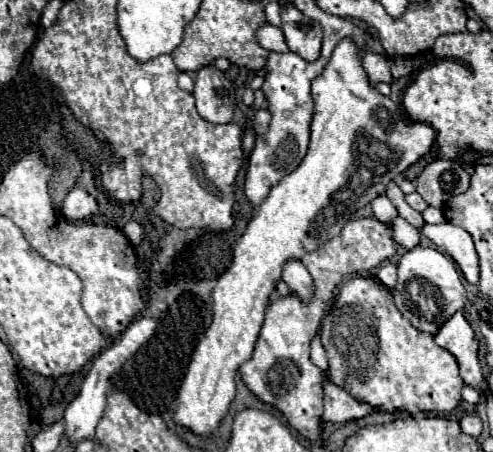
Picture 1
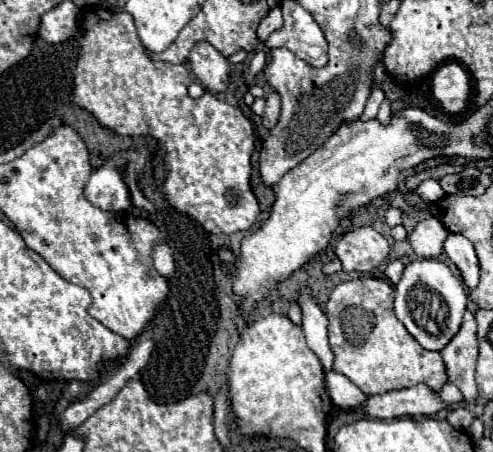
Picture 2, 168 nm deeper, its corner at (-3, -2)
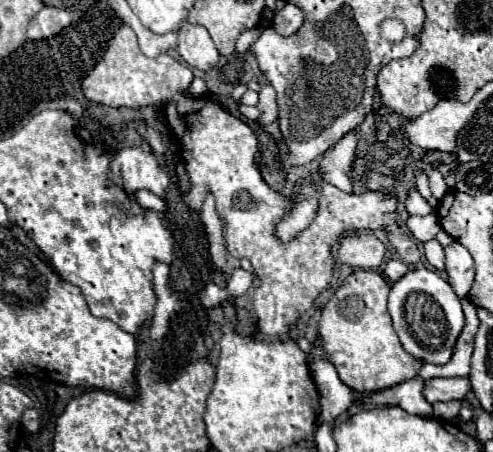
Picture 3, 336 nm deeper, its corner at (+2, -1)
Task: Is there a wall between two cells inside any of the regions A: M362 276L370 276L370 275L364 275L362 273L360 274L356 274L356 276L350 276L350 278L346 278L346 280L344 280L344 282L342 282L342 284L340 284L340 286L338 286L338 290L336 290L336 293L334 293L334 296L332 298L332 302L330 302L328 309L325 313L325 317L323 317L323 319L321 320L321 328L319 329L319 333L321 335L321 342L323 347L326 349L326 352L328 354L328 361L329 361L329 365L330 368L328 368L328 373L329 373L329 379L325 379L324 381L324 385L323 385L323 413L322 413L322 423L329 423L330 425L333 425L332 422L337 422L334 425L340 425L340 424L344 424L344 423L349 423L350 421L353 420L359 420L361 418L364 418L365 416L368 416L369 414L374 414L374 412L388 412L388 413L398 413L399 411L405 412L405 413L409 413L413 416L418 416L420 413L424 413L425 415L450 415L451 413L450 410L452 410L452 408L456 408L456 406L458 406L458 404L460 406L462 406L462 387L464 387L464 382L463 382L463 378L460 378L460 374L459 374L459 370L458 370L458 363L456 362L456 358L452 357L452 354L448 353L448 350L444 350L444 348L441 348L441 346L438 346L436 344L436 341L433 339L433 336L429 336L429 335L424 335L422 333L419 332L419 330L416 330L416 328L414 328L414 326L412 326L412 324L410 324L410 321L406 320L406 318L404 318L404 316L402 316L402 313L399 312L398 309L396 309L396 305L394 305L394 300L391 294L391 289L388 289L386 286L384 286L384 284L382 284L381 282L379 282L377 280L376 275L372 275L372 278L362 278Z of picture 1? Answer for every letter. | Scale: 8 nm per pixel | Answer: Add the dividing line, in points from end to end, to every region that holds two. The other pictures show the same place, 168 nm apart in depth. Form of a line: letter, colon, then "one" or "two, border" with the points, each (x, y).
A: two, border (328, 380), (340, 385), (357, 399), (367, 401), (383, 410)

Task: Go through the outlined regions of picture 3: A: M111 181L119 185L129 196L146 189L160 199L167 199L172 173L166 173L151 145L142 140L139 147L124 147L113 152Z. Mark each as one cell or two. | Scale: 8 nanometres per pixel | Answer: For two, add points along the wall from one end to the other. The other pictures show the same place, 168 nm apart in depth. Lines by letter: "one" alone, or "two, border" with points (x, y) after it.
A: one

